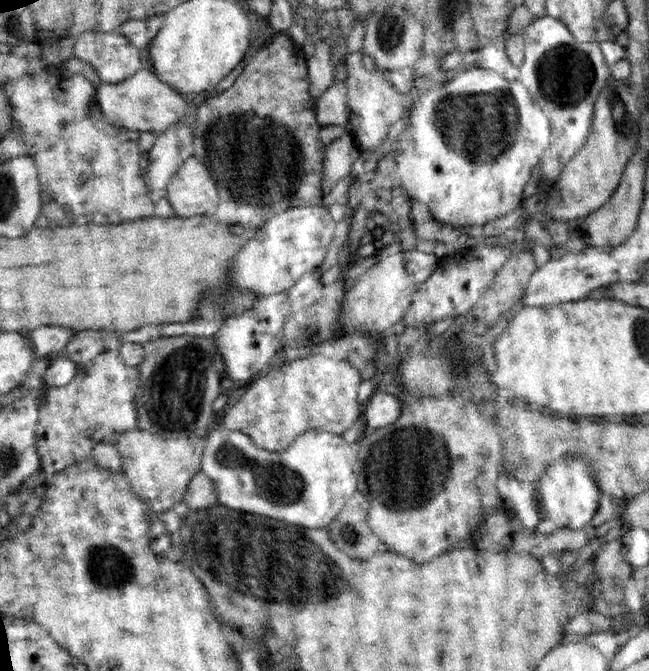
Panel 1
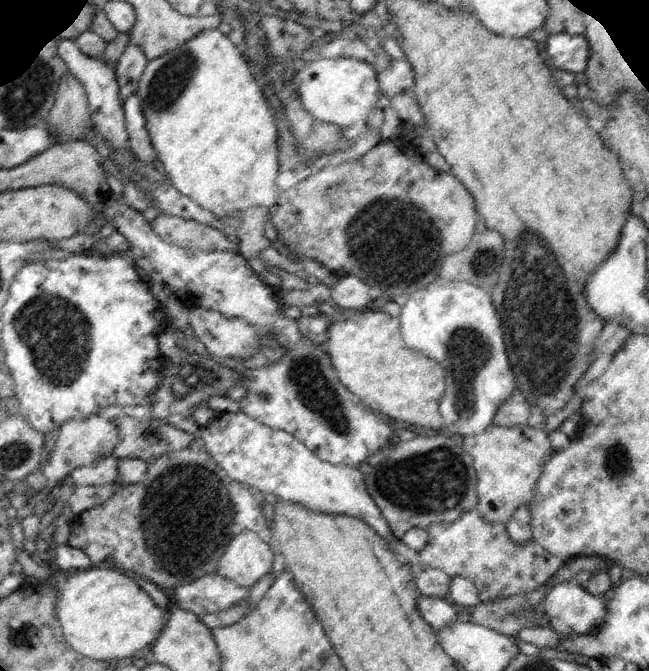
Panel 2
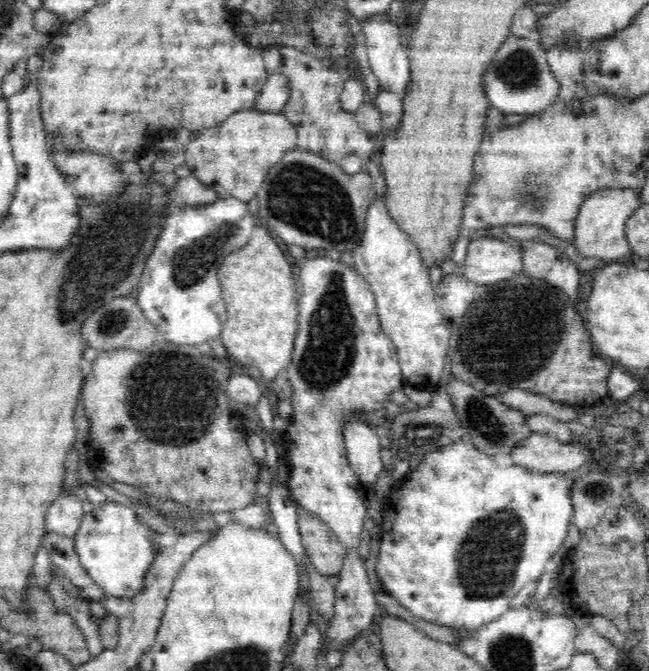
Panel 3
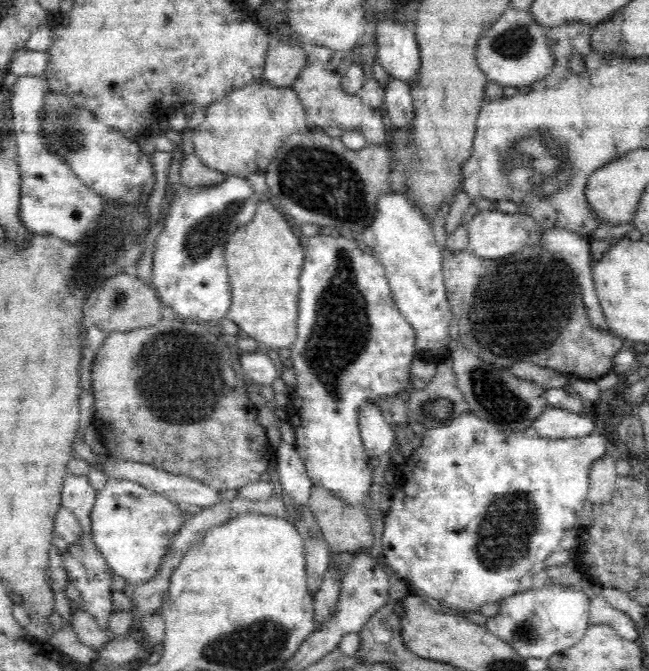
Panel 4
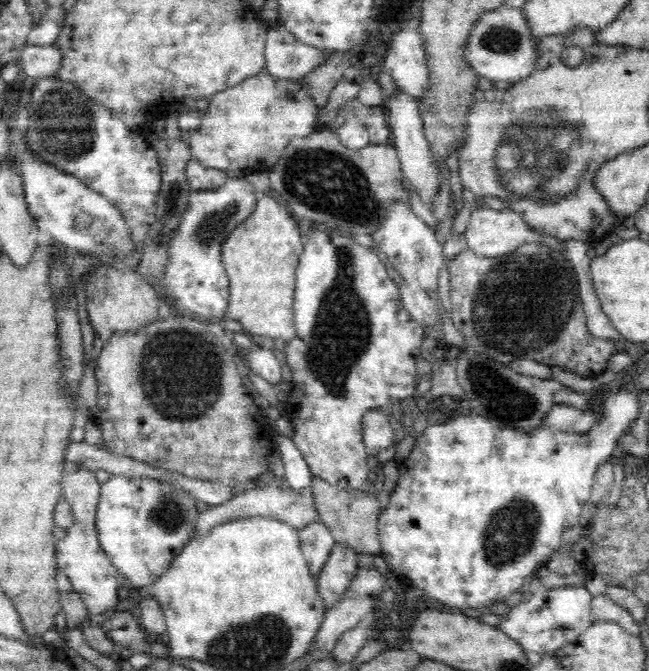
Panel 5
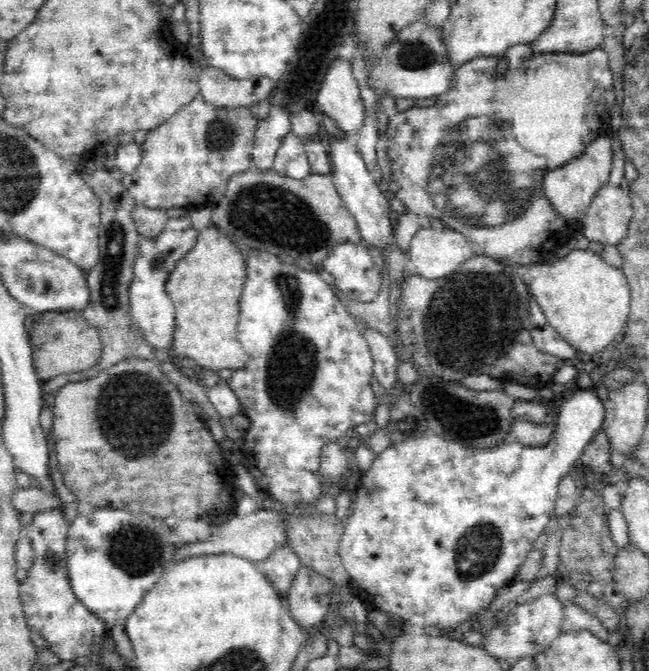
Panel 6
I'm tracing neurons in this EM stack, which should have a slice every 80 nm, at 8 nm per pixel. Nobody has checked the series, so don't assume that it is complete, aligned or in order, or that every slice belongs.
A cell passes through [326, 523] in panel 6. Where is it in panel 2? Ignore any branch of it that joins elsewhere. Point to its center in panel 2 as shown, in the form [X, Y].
[185, 233]

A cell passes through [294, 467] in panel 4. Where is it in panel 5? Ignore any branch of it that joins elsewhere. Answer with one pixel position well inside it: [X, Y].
[298, 475]

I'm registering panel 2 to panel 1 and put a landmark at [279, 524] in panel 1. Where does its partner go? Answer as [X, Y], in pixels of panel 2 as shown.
[502, 328]

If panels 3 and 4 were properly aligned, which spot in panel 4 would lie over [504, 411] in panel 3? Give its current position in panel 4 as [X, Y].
[512, 387]

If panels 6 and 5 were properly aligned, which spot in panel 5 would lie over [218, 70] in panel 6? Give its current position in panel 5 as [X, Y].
[288, 34]

